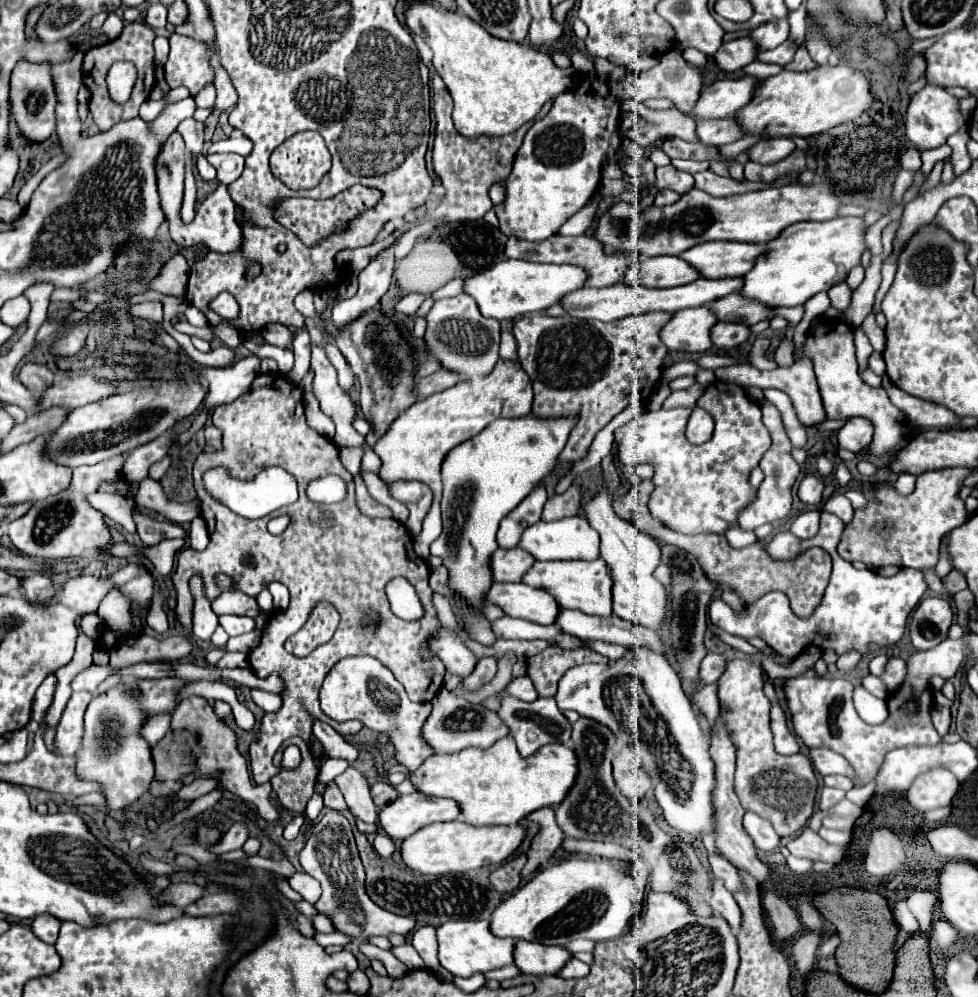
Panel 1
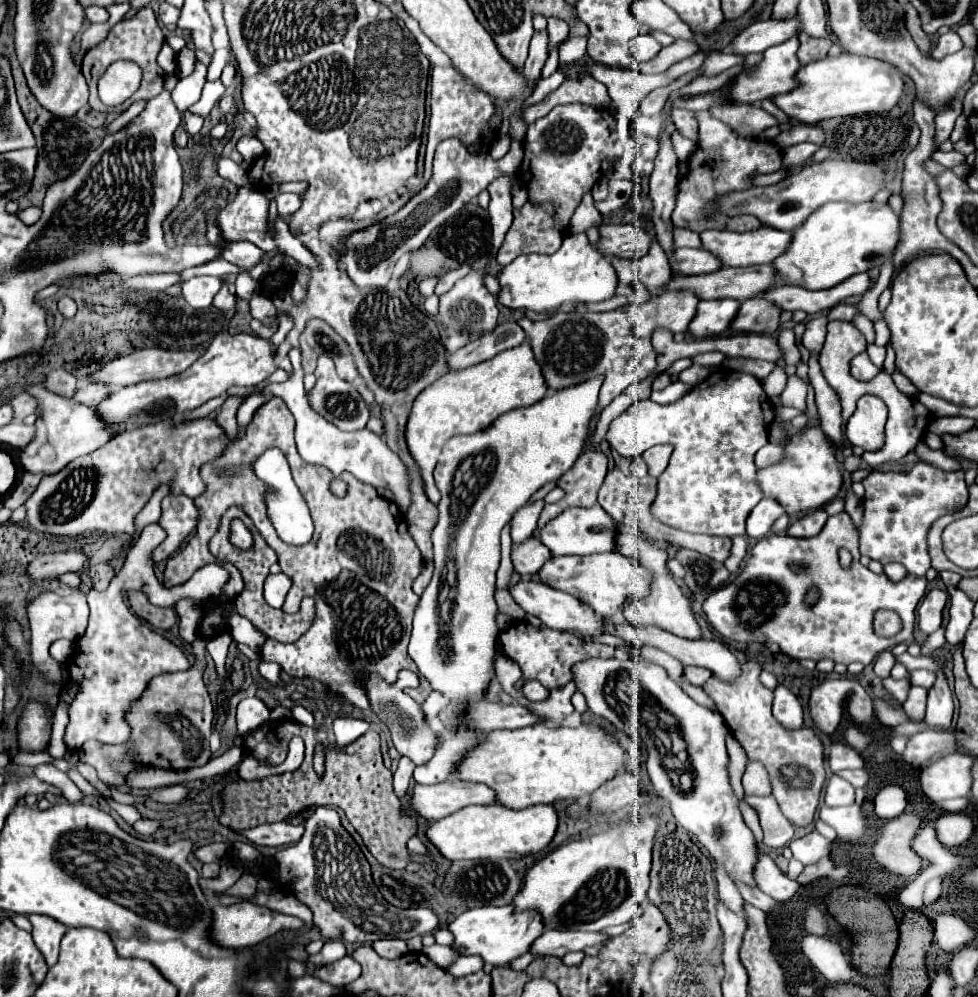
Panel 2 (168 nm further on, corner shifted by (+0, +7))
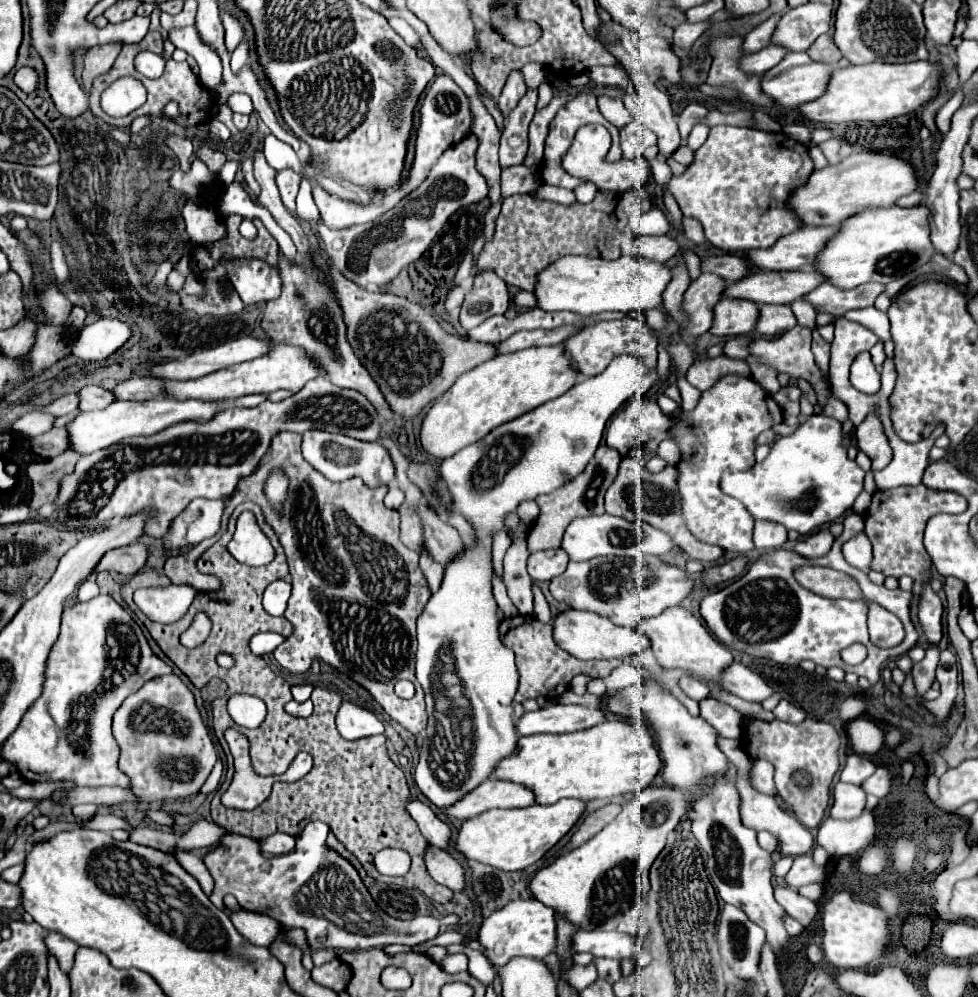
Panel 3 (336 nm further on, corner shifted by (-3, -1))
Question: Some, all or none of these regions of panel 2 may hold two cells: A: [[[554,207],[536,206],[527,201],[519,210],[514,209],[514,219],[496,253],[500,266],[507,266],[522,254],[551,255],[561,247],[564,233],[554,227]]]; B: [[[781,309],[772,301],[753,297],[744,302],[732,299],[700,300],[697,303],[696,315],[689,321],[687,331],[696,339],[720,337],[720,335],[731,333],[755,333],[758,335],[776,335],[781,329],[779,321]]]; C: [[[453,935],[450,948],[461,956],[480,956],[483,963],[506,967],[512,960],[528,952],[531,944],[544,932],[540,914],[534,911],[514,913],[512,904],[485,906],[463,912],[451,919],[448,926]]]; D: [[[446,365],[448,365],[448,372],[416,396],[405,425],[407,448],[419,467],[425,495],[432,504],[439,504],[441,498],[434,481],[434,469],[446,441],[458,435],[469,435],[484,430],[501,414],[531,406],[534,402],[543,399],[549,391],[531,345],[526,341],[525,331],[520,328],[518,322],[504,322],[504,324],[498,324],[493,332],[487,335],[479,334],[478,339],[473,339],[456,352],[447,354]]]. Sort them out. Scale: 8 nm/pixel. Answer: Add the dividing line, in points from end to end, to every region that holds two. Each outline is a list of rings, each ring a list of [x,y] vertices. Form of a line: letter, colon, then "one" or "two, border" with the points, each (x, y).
A: one
B: two, border (741, 302), (735, 317), (729, 325), (729, 331)
C: one
D: two, border (526, 341), (499, 351), (492, 358), (462, 369), (448, 371)

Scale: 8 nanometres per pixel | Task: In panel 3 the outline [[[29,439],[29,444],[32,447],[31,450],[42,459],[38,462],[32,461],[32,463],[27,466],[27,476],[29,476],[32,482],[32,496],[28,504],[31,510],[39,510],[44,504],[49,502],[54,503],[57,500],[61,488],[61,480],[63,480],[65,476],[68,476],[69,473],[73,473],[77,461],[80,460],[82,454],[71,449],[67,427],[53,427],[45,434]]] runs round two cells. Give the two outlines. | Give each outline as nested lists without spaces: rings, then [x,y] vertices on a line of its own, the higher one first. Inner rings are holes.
[[[53,427],[45,434],[29,439],[31,450],[42,460],[55,458],[71,449],[67,427]]]
[[[69,449],[55,458],[32,461],[28,464],[27,476],[32,482],[32,496],[28,503],[31,510],[39,510],[44,504],[57,500],[61,480],[69,473],[73,473],[81,457],[82,454]]]

